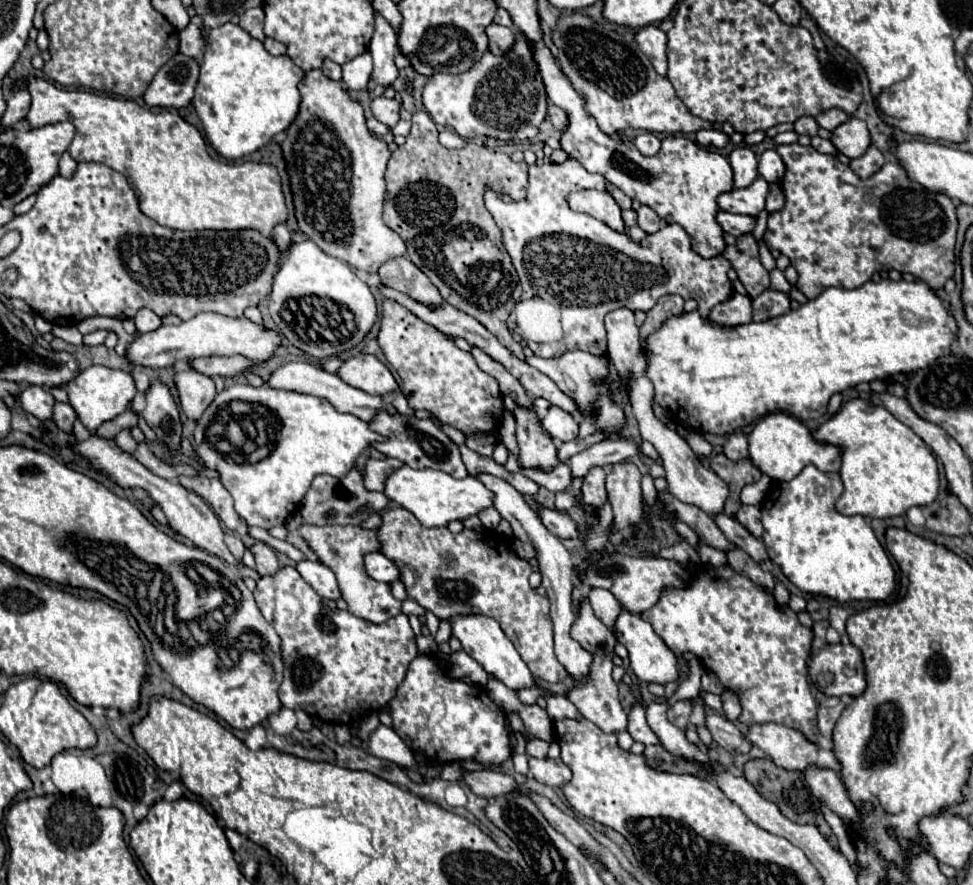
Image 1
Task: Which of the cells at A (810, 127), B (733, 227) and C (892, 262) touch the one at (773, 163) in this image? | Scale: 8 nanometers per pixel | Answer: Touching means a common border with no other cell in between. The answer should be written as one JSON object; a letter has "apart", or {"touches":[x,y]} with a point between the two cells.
{"A":"apart","B":"apart","C":{"touches":[782,162]}}

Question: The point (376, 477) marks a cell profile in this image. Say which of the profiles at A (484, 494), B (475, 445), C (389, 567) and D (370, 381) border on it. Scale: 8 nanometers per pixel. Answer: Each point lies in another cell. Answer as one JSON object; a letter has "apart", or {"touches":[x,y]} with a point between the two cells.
{"A":{"touches":[388,475]},"B":"apart","C":"apart","D":"apart"}

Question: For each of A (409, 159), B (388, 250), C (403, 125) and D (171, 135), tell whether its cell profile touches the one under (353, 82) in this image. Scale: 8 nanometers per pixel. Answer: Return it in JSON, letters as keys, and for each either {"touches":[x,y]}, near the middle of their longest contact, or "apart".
{"A":"apart","B":{"touches":[344,87]},"C":"apart","D":"apart"}

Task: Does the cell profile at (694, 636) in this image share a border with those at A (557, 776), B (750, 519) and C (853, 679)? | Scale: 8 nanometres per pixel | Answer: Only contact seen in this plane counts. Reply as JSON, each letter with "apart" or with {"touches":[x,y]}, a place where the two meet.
{"A":"apart","B":"apart","C":{"touches":[807,671]}}

